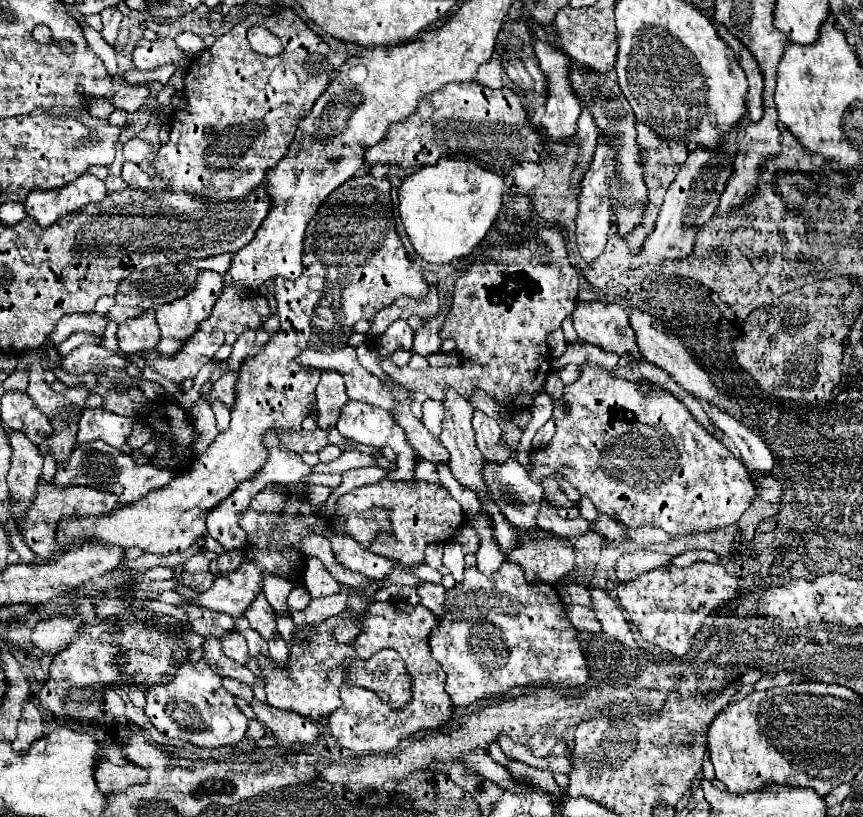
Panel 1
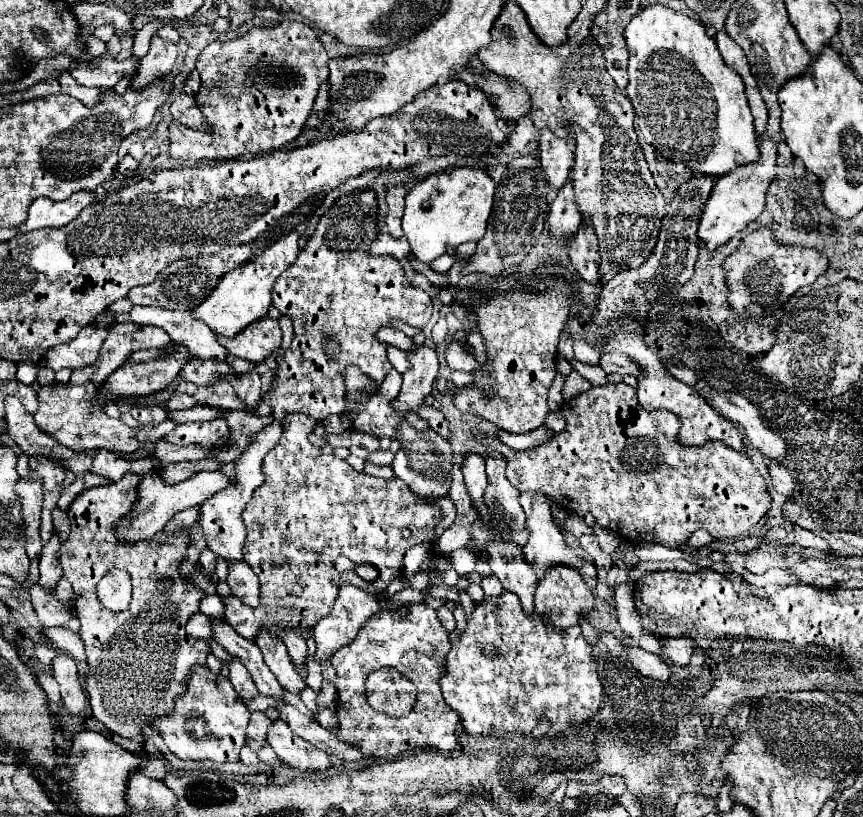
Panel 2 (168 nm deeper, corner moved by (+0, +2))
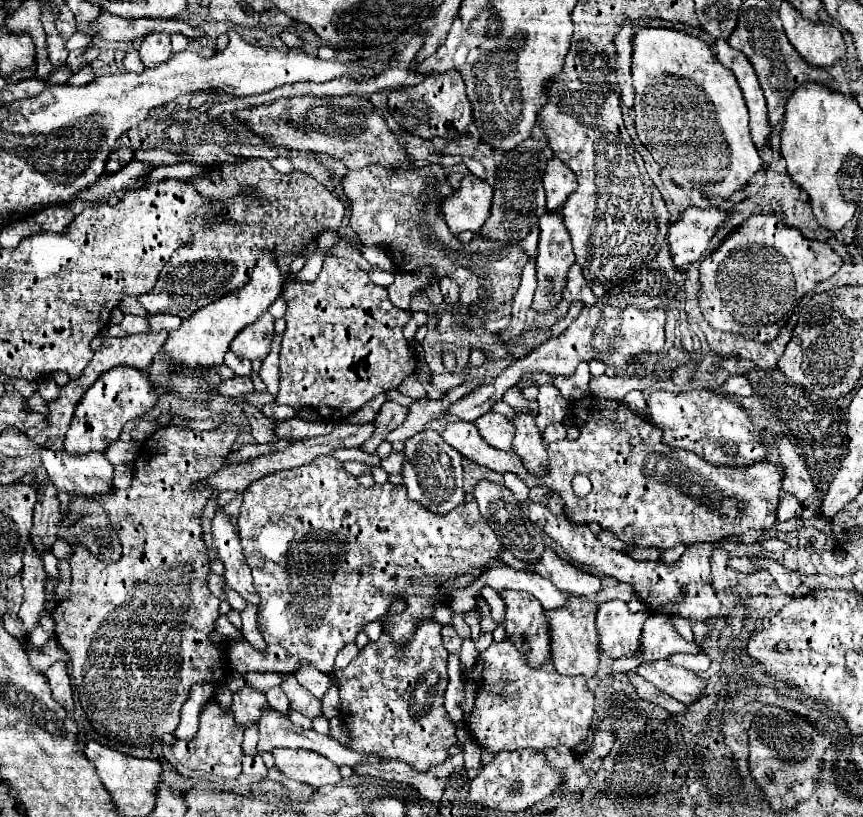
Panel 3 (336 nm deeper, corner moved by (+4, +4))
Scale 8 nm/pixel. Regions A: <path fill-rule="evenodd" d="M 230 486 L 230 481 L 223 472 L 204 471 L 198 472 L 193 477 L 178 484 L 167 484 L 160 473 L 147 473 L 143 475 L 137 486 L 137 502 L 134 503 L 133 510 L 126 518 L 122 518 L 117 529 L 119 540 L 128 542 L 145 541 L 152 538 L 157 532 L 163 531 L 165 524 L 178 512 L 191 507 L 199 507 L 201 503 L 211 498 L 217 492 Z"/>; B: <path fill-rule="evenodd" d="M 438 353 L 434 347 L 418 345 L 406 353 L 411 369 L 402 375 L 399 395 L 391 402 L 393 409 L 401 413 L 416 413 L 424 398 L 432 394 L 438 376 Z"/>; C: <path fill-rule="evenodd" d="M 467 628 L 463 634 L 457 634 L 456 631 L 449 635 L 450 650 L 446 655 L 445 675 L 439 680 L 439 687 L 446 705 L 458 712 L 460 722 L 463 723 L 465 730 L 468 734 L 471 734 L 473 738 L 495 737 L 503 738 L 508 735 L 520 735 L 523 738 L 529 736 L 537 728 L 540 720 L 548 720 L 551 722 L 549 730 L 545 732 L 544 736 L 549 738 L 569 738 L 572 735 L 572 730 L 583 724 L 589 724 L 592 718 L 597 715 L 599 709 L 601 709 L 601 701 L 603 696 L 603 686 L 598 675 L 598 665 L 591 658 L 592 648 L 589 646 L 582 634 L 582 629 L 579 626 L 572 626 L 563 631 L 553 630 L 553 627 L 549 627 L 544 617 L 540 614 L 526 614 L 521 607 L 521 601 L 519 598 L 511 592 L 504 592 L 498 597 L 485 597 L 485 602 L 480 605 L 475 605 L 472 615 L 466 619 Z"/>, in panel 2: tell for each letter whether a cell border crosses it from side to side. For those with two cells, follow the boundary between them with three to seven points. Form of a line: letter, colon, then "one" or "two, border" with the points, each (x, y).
A: one
B: one
C: one

